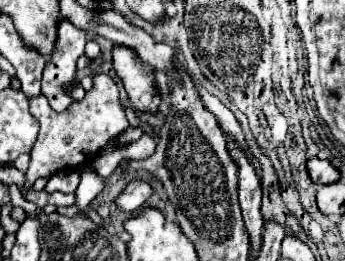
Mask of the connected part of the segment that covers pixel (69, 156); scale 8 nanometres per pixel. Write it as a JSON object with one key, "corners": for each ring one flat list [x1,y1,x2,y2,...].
{"corners":[[96,74,92,90,86,92,86,96,80,102,72,102,64,112,54,112,48,106,48,100,44,96,30,98,30,114,38,120,40,134,30,152,30,166,24,172,26,190,32,188,36,178,54,174,56,170,80,166,96,158,108,142,114,142,116,136,122,134,130,126,126,120,124,106,120,102,118,86,108,74]]}

